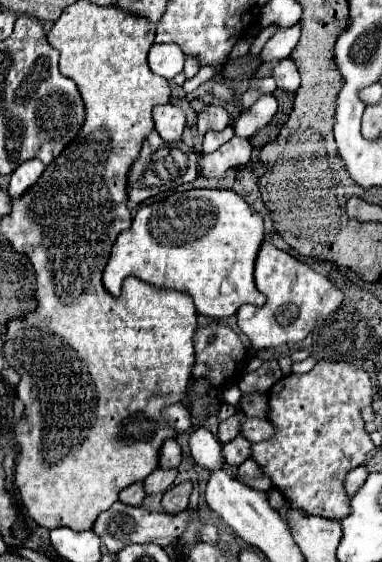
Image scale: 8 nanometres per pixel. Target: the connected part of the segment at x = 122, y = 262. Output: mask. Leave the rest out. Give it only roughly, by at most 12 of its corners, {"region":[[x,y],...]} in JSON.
{"region":[[231,189],[143,205],[103,269],[225,319],[265,305],[265,229]]}

